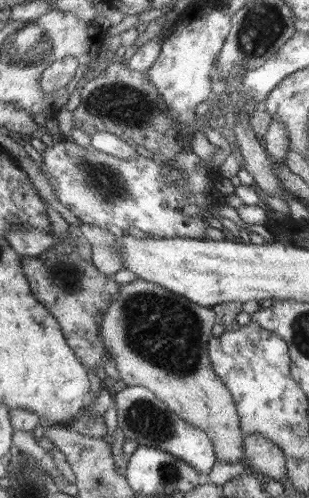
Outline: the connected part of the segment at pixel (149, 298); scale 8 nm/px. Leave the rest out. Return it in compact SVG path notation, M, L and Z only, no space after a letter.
M139 278L122 285L116 295L117 299L115 299L115 301L111 301L111 307L106 309L105 315L103 315L103 320L100 321L100 336L102 337L103 345L112 357L114 366L117 368L119 374L118 379L121 386L141 386L149 391L152 391L181 419L184 419L187 423L190 423L207 433L207 435L211 438L216 458L221 463L237 463L243 461L245 455L245 448L243 448L245 437L242 436L238 411L236 410L236 405L234 404L231 392L221 381L221 378L213 371L213 366L208 356L208 341L211 337L211 328L215 325L215 320L218 319L215 312L213 312L213 309L199 306L197 303L193 303L189 299L185 299L181 297L181 295L173 293L173 290L169 291L165 289L165 287L161 287L156 283L151 283Z

